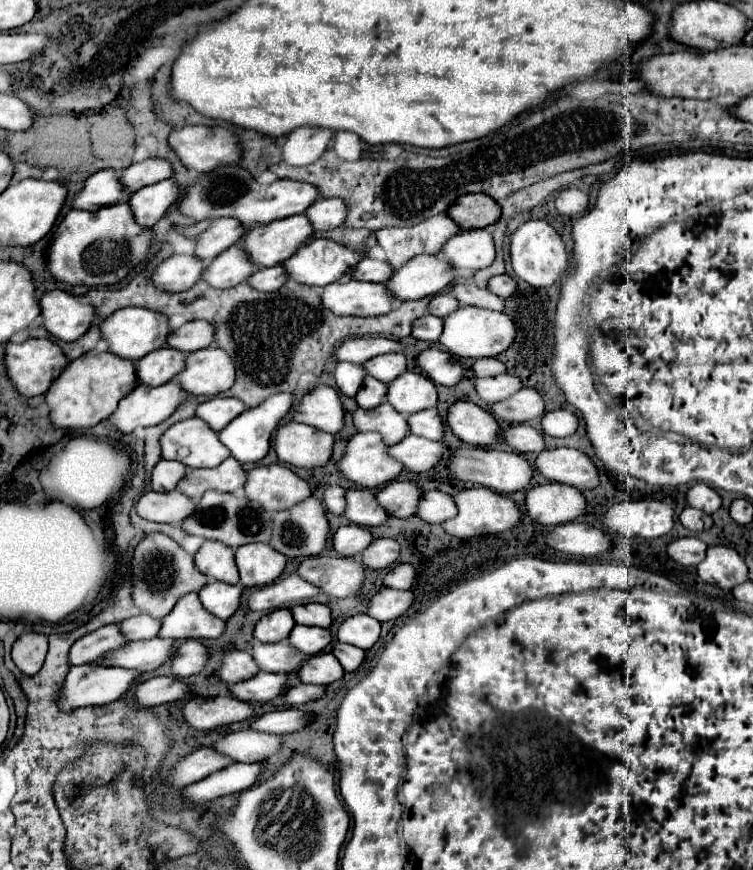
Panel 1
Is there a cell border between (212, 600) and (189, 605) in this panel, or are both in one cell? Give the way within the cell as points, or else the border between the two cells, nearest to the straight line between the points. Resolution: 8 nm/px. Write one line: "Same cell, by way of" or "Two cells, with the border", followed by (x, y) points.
Two cells, with the border (198, 592), (202, 606), (207, 611), (210, 611), (211, 613), (213, 613), (213, 615), (216, 615), (218, 618), (224, 619), (226, 622)

